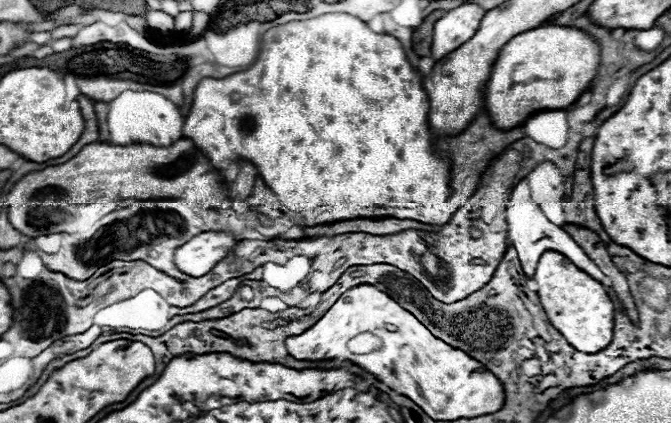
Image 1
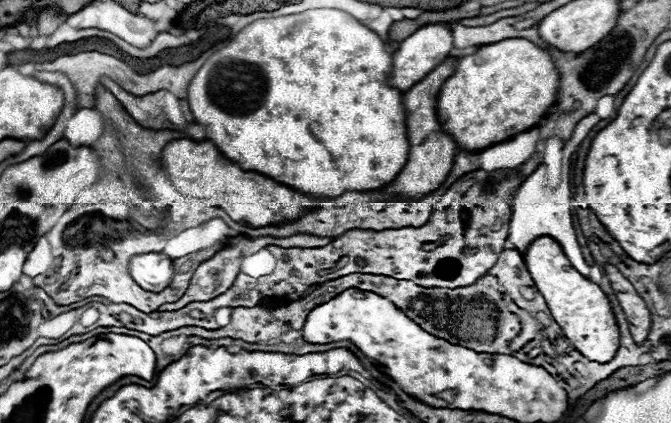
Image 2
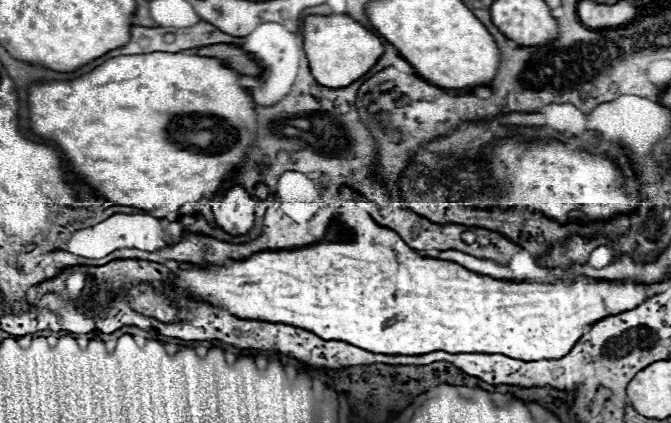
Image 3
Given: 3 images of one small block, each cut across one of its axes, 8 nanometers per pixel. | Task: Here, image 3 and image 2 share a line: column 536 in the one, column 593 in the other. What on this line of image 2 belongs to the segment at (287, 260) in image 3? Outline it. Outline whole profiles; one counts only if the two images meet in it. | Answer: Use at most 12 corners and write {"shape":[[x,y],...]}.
{"shape":[[560,244],[524,252],[534,286],[568,342],[600,364],[616,356],[618,324],[600,286]]}

